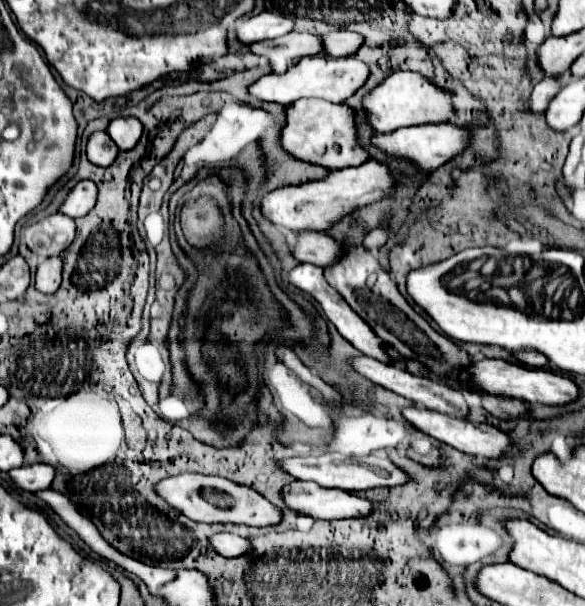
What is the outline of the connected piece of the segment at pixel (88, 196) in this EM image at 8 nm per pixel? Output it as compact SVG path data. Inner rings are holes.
M79 180L73 190L65 196L65 200L59 206L59 212L71 218L85 216L97 200L97 186L91 180Z

